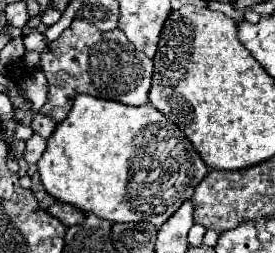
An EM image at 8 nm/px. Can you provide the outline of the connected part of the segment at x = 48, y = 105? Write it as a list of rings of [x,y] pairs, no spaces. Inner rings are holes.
[[[75,17],[73,23],[51,43],[51,51],[41,55],[39,69],[49,85],[47,101],[39,113],[53,117],[55,123],[61,123],[71,111],[73,99],[79,93],[119,101],[125,105],[145,105],[151,89],[153,61],[135,51],[121,29],[99,31],[87,19]]]

